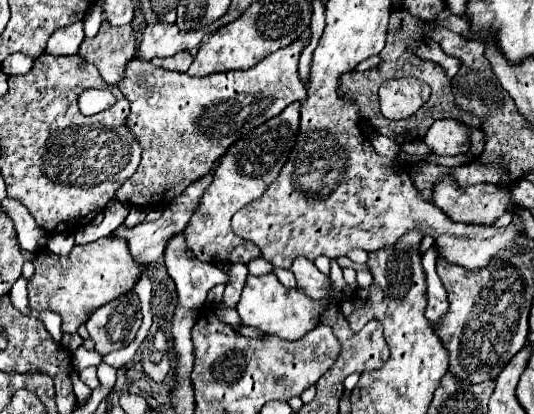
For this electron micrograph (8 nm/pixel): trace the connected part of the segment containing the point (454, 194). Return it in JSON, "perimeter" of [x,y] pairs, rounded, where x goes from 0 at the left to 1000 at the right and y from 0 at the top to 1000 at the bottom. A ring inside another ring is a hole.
{"perimeter":[[[830,425],[811,459],[811,488],[848,531],[867,541],[904,541],[919,546],[938,517],[949,512],[949,493],[957,488],[957,469],[938,459],[923,444],[886,444],[875,454],[863,454],[845,425]]]}

